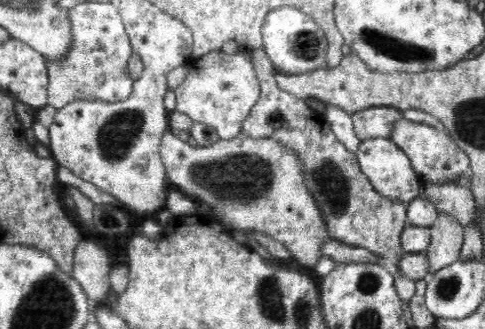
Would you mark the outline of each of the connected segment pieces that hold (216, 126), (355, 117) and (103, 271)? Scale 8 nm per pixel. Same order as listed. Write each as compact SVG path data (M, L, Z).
M218 49L213 53L204 54L204 56L191 59L190 71L184 82L174 88L176 95L176 109L178 112L186 114L194 122L203 122L211 126L221 140L232 140L240 135L240 131L246 116L249 116L252 107L261 95L260 83L257 79L254 66L252 65L251 51L239 50L236 54L227 54Z
M374 106L351 115L358 140L390 137L393 127L402 121L402 113L388 106Z
M92 240L80 241L73 256L74 279L88 295L88 305L93 308L102 304L111 290L109 274L112 263L106 250Z

